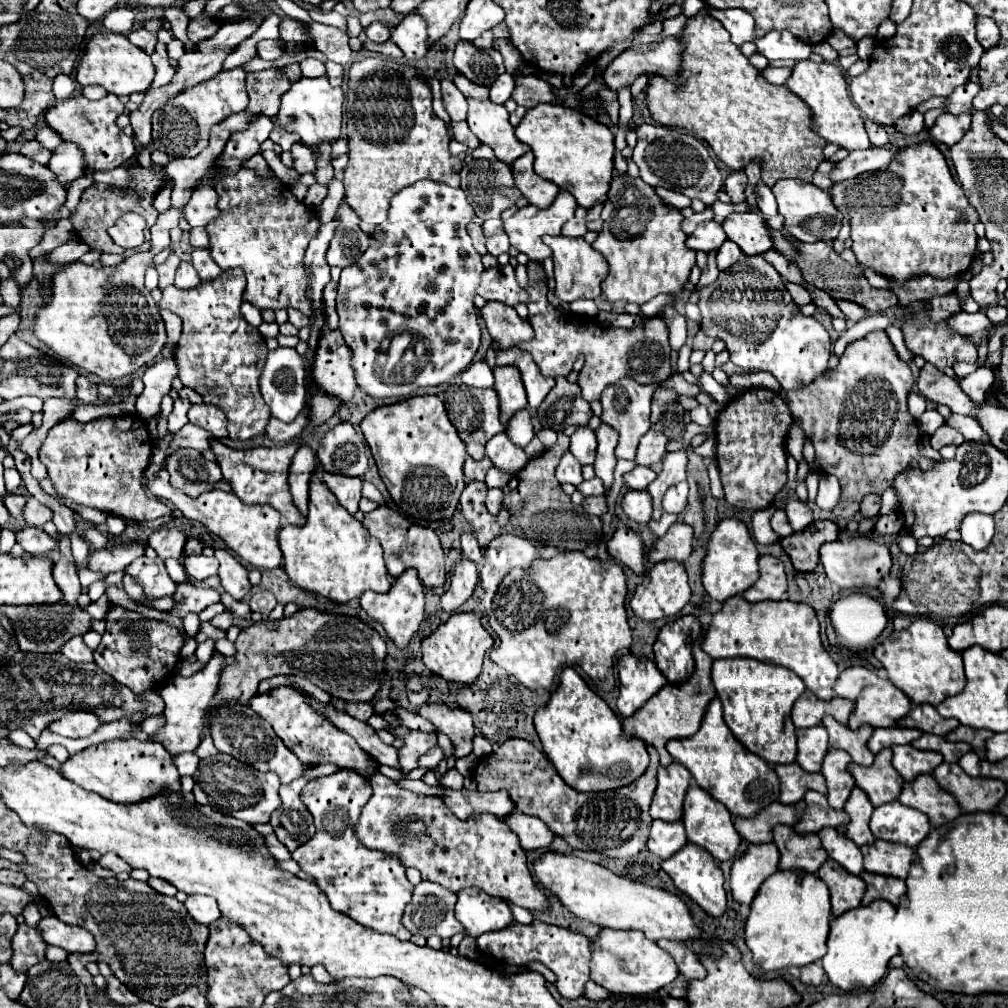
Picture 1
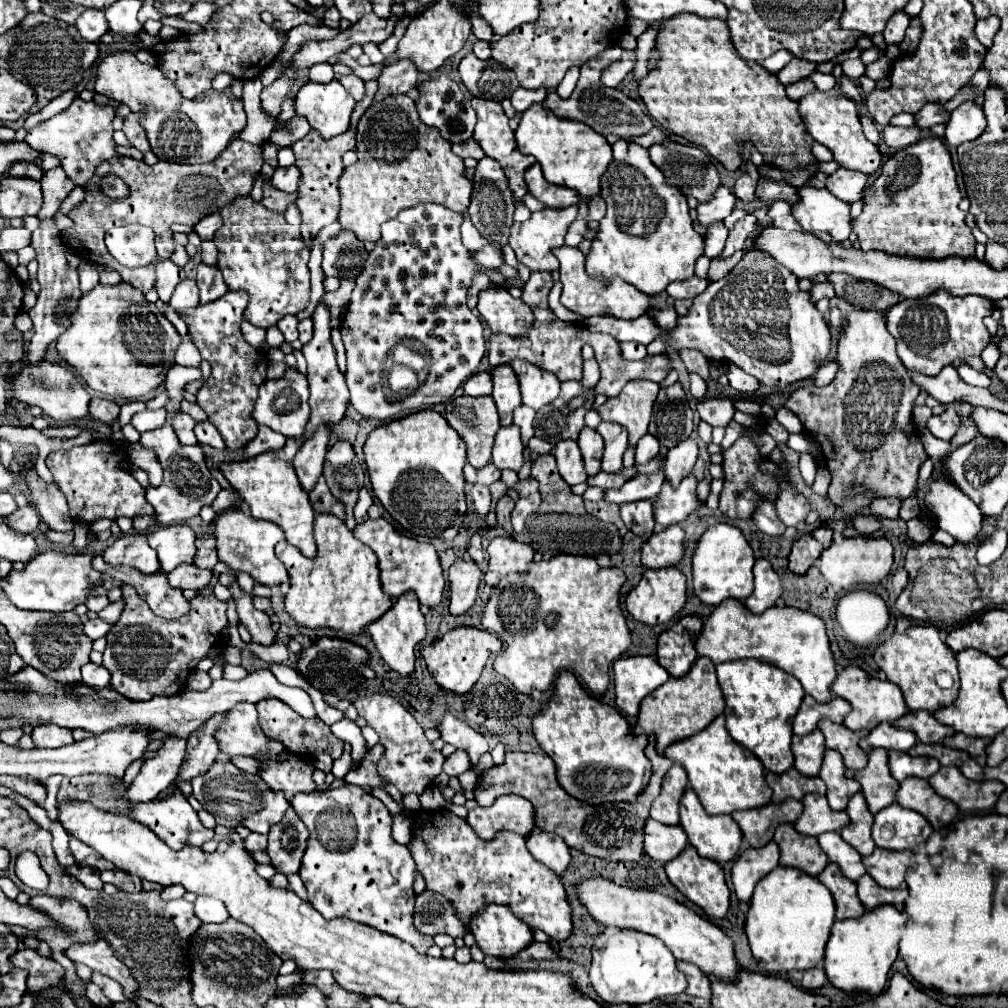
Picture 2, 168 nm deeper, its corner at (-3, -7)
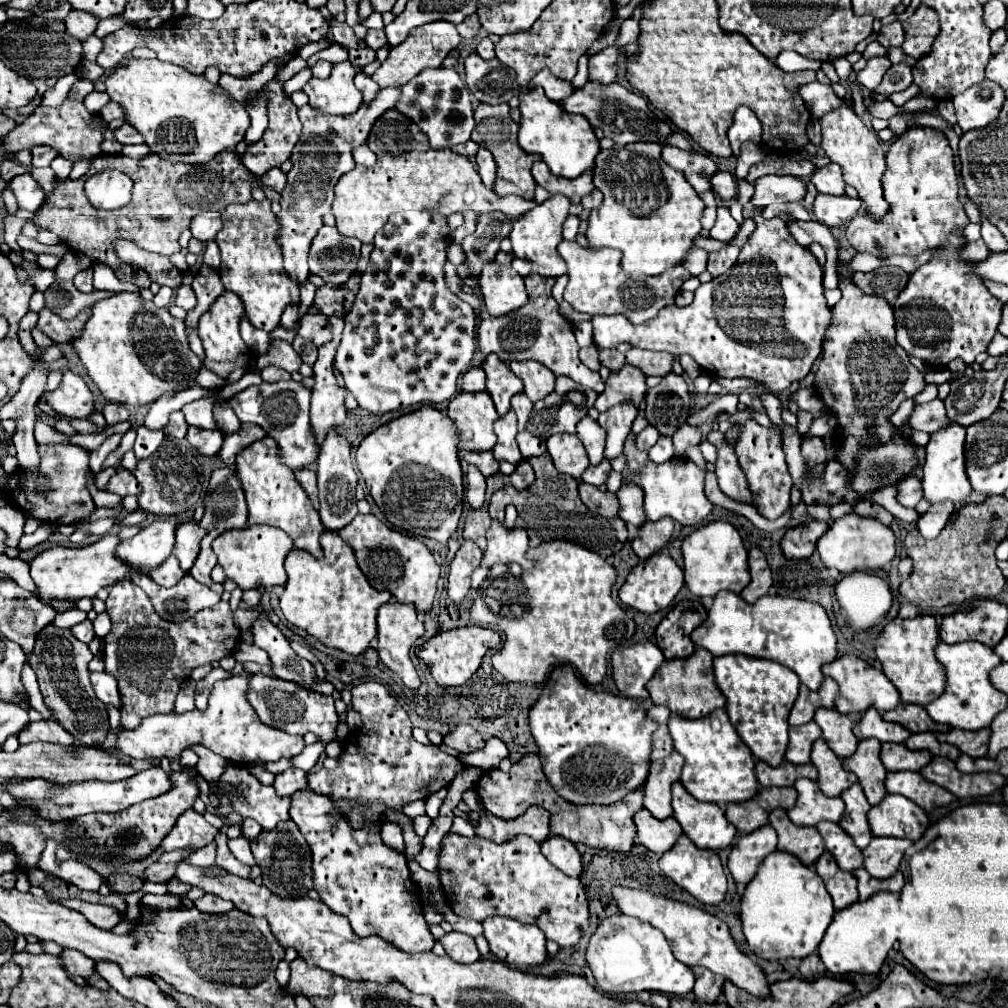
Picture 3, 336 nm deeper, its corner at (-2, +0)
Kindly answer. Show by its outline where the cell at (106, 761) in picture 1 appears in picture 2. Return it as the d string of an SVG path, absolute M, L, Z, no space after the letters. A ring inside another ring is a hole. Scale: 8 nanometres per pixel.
M175 788L175 792L171 792L171 796L163 796L163 798L155 798L151 802L143 802L143 804L131 804L129 808L129 816L137 822L147 824L161 840L167 840L167 844L171 848L183 848L183 844L191 844L191 846L199 846L205 844L207 840L213 838L213 830L207 830L197 812L193 810L193 806L187 802L185 794Z

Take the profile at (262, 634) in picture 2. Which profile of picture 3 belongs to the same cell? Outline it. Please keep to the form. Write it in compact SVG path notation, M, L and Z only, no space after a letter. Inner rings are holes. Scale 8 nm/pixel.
M260 615L254 625L252 625L252 633L254 633L254 645L258 645L260 649L264 649L270 657L270 669L276 677L286 679L286 681L294 681L298 685L306 685L312 691L318 691L322 695L332 695L334 685L320 679L314 671L314 667L308 661L302 661L294 649L290 647L288 639L282 635L282 631L272 625L266 615Z

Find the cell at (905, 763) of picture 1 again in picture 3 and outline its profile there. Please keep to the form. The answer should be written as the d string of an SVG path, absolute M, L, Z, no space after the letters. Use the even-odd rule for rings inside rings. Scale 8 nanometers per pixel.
M882 743L880 759L888 771L920 771L930 763L932 755L926 751L910 751L902 743Z

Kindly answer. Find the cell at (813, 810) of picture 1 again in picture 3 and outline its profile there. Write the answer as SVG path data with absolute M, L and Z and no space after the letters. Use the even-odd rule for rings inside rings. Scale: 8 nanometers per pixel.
M798 779L794 783L798 791L796 805L788 811L788 817L794 825L816 825L820 821L838 823L844 811L844 801L840 797L826 797L816 781Z

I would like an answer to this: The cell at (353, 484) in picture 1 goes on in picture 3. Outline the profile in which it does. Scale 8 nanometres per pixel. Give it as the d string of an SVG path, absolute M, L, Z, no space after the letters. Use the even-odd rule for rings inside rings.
M300 469L300 471L296 471L294 475L296 475L298 483L302 485L302 489L304 489L306 493L308 493L308 497L310 497L310 501L312 501L314 509L318 509L320 505L318 505L318 489L316 489L316 473L314 473L312 469Z

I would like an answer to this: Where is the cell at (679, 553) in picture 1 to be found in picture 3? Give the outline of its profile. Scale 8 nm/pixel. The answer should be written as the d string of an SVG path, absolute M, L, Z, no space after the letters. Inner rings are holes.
M670 517L642 523L638 529L638 537L632 539L634 553L640 559L648 559L668 543L668 539L672 537L672 531L674 531L674 521L670 521Z

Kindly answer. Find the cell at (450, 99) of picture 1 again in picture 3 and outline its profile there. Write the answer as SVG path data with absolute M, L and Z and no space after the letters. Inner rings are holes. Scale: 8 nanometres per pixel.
M424 69L418 73L418 77L402 87L394 109L398 109L404 117L410 117L410 121L414 121L422 133L426 133L432 149L446 149L458 143L466 143L474 129L470 91L454 69Z

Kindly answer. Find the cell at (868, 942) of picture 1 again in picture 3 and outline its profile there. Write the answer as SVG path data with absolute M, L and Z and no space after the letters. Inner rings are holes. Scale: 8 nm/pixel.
M874 893L866 901L856 901L850 909L836 911L832 925L818 947L818 955L832 975L878 973L888 951L898 939L898 895Z

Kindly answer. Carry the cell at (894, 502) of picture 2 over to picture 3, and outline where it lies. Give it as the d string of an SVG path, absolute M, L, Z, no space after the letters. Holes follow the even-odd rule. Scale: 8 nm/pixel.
M912 475L898 483L898 501L904 507L916 507L920 499L922 499L922 479Z

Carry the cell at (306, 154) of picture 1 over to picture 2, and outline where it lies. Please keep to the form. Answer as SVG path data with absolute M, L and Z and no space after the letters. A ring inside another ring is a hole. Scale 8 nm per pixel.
M293 164L289 168L277 168L273 178L271 178L273 186L283 190L283 192L297 192L299 186L299 168Z

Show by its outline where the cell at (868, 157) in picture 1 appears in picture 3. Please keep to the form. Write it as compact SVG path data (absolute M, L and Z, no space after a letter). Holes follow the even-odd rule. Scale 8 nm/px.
M828 163L826 167L820 167L812 175L812 183L820 193L828 195L844 195L844 179L842 179L842 169L836 163Z

